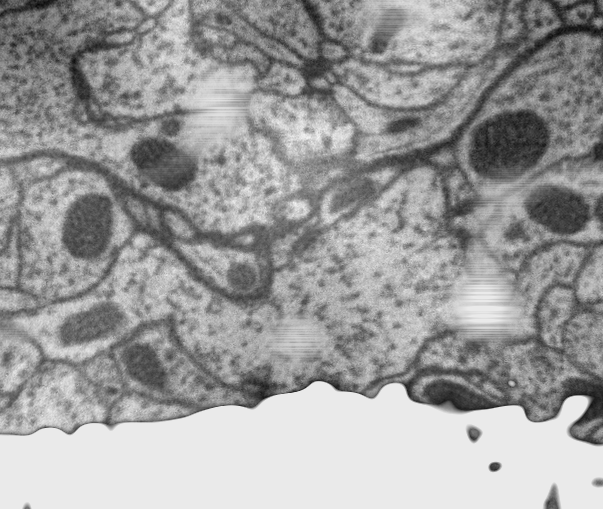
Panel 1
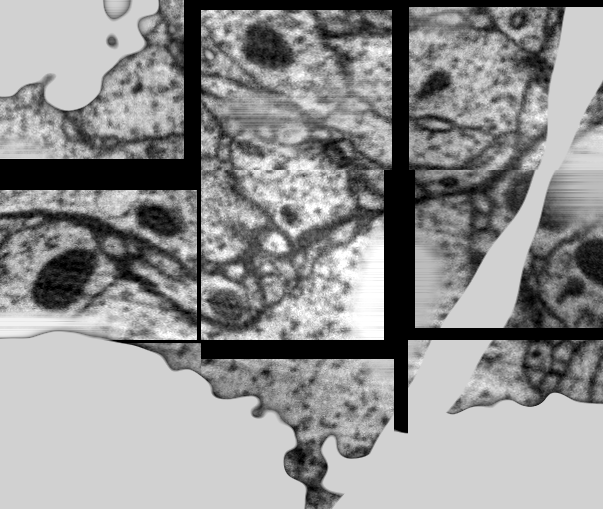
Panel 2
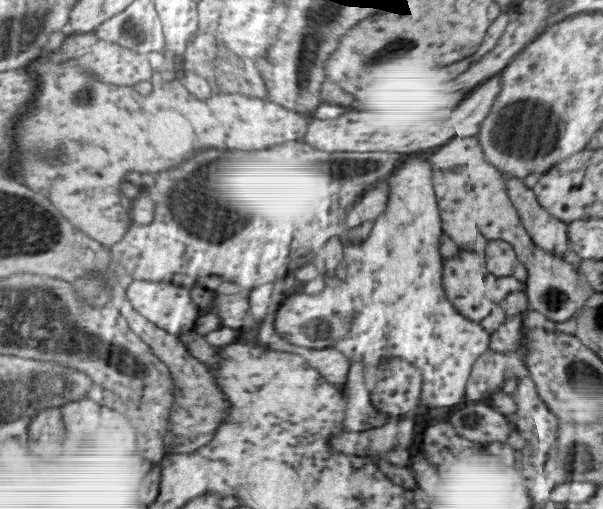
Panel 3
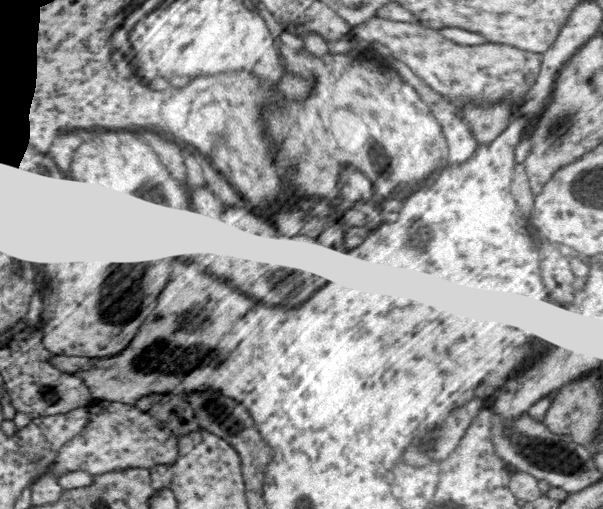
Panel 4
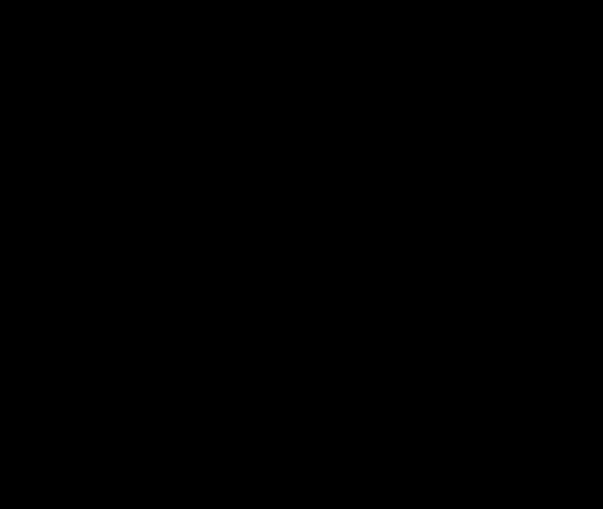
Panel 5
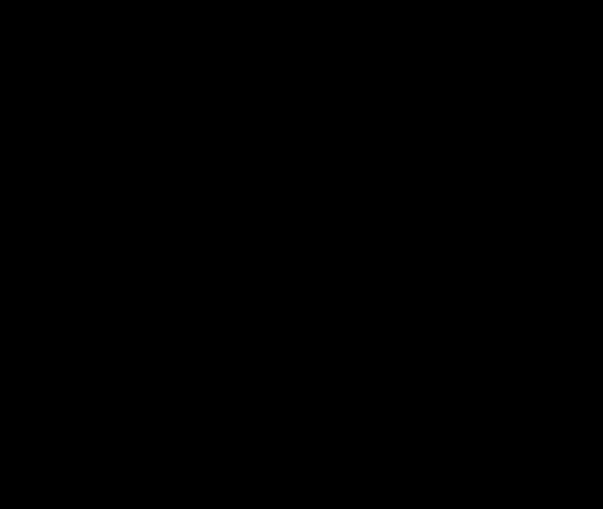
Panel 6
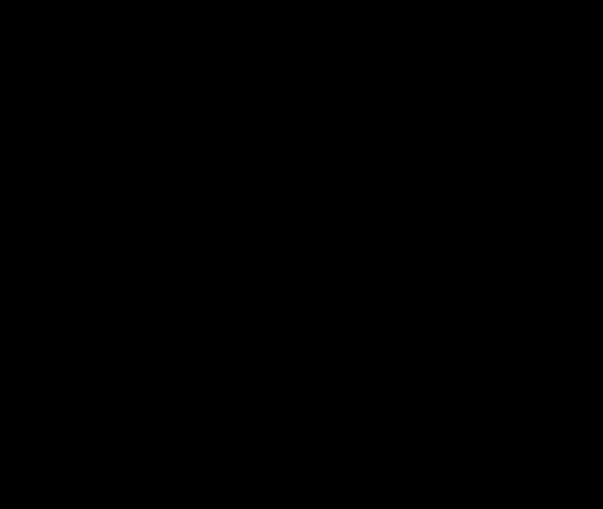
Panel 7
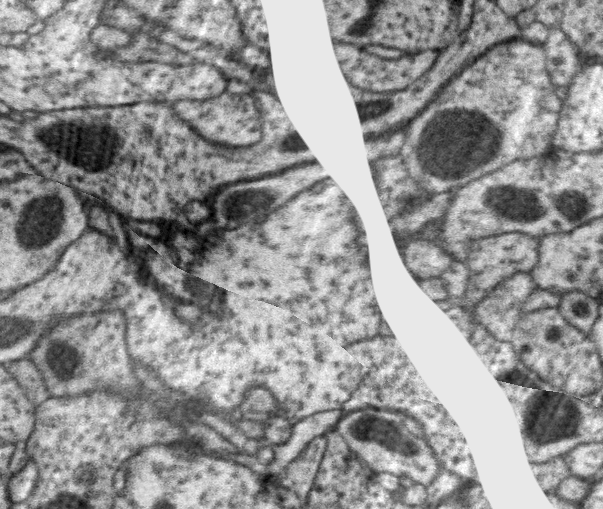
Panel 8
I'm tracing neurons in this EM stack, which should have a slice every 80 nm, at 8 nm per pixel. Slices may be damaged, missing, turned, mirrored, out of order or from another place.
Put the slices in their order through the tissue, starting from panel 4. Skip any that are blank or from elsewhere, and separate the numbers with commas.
4, 2, 1, 8, 3

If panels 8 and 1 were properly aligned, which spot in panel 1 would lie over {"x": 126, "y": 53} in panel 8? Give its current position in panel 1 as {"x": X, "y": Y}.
{"x": 218, "y": 50}

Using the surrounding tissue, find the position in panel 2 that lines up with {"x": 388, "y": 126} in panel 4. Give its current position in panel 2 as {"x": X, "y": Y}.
{"x": 311, "y": 189}

